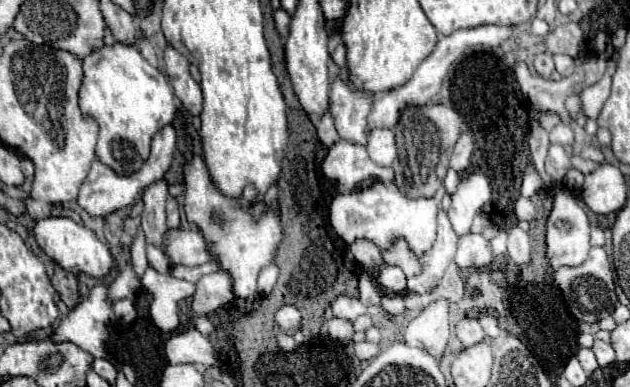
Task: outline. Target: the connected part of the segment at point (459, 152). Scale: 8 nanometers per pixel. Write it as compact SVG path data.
M462 132L454 150L452 150L452 156L450 156L450 168L454 168L456 172L462 172L470 166L470 156L472 156L472 150L474 150L474 138L470 132Z

